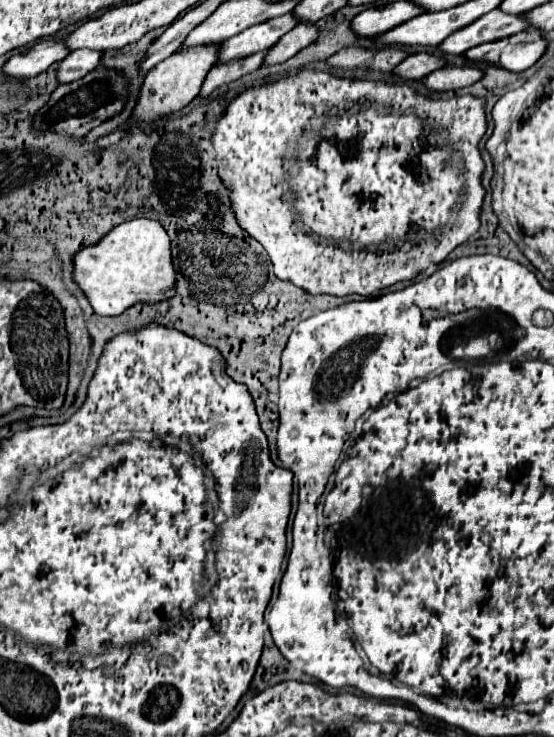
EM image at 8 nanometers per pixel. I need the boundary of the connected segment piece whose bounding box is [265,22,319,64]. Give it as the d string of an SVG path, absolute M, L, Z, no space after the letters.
M301 22L297 24L291 32L287 32L267 54L265 64L279 64L289 60L291 56L295 56L297 52L301 52L303 48L307 48L309 44L313 44L319 36L319 28L315 24L307 24Z

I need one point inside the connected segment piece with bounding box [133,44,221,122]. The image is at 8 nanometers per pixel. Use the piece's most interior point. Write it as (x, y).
(173, 83)

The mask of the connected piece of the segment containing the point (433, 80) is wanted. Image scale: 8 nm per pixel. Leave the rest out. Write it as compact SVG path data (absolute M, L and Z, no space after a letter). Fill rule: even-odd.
M449 66L435 70L431 76L423 78L427 88L431 90L451 90L451 88L463 88L471 86L473 82L483 78L483 70L477 66Z

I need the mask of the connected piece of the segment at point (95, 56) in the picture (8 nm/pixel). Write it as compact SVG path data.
M81 48L81 50L71 52L59 66L59 74L57 74L59 82L63 84L63 82L79 80L81 76L95 70L101 64L101 58L103 58L103 52L99 52L99 50Z

